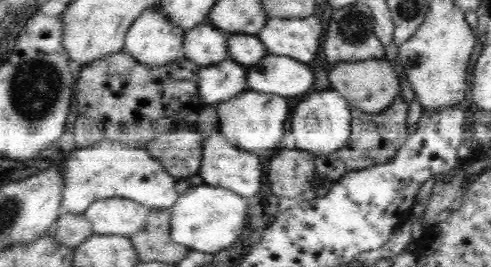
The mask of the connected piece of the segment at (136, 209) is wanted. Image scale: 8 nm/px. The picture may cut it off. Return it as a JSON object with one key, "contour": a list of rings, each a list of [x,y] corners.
{"contour":[[[122,196],[96,199],[85,215],[96,234],[129,237],[146,223],[152,208]]]}

